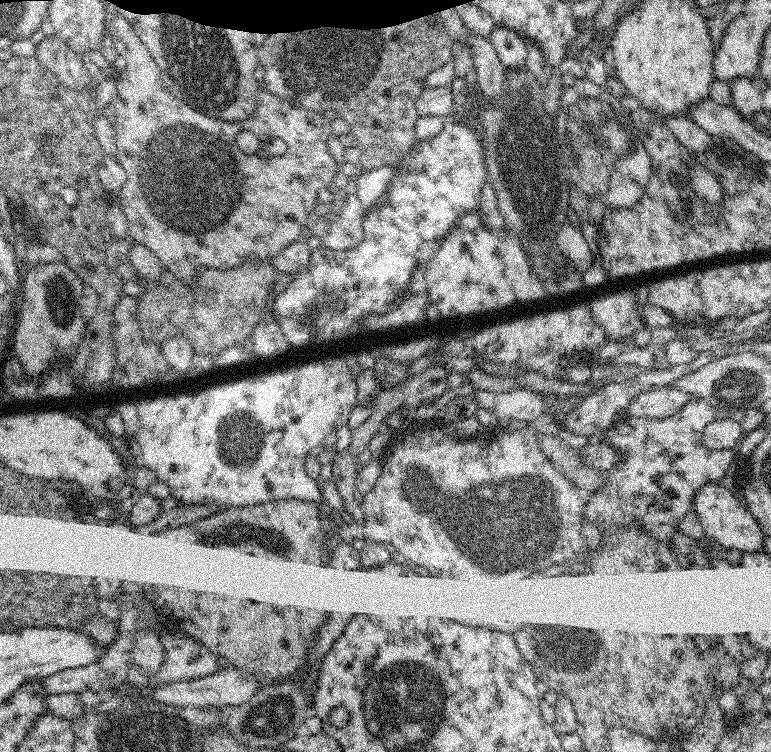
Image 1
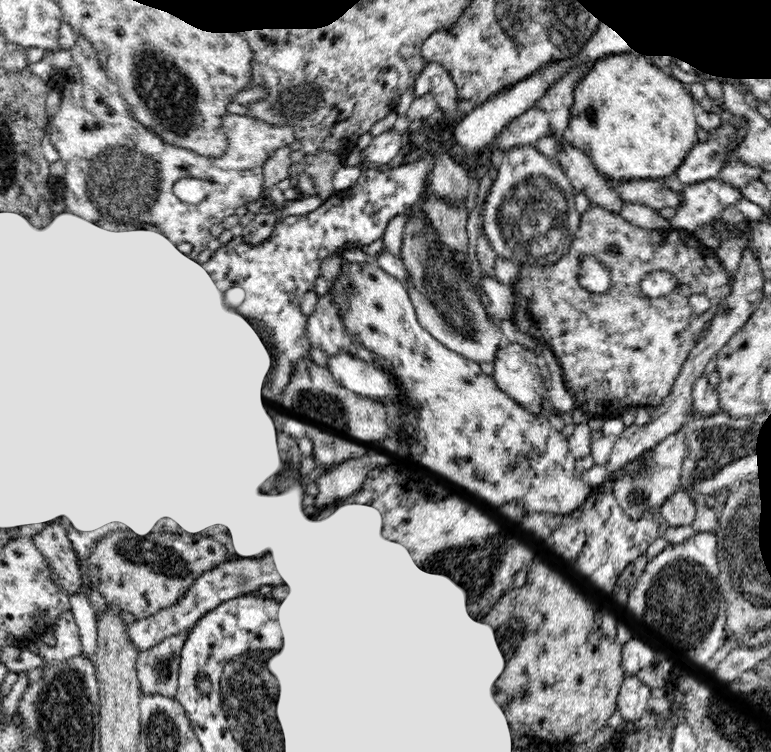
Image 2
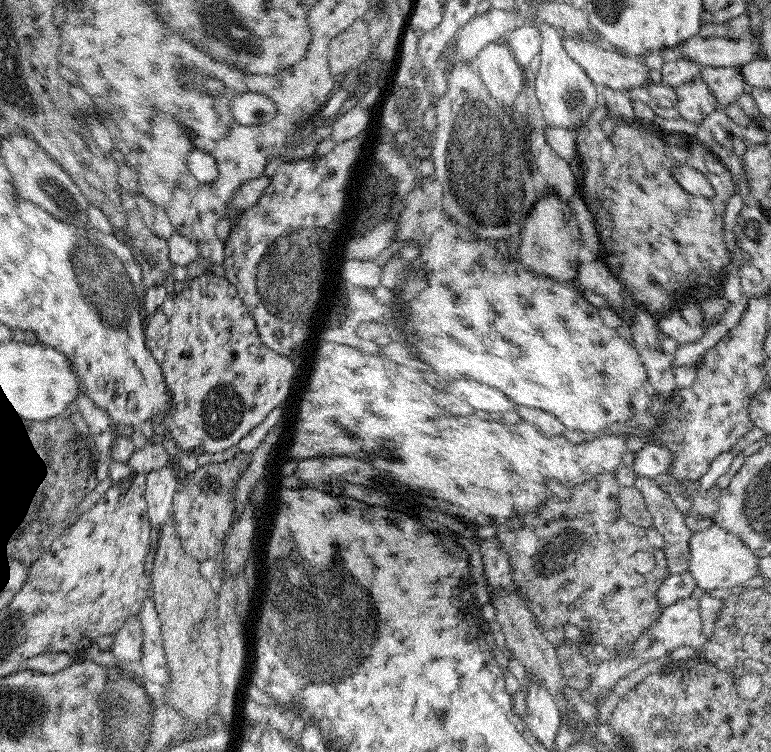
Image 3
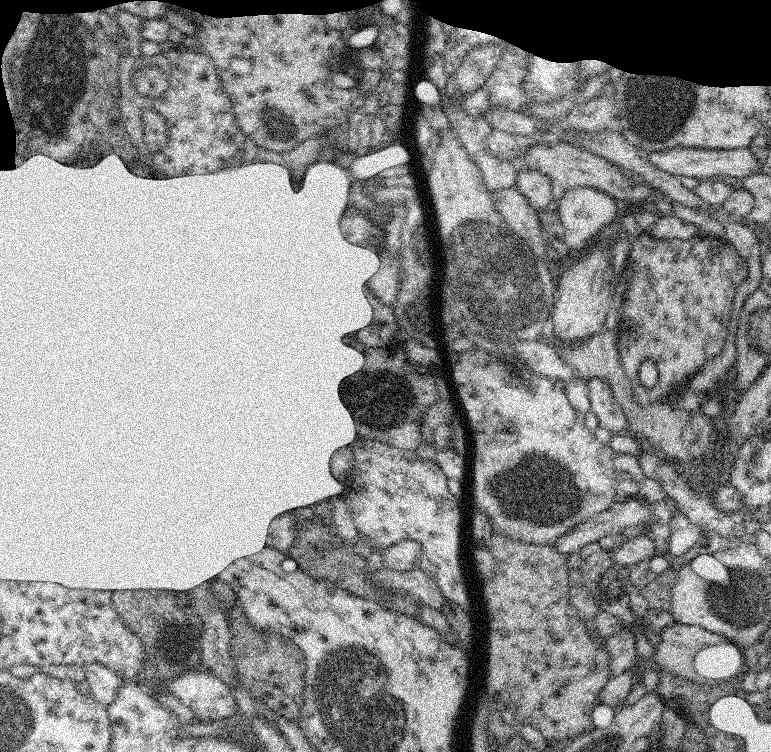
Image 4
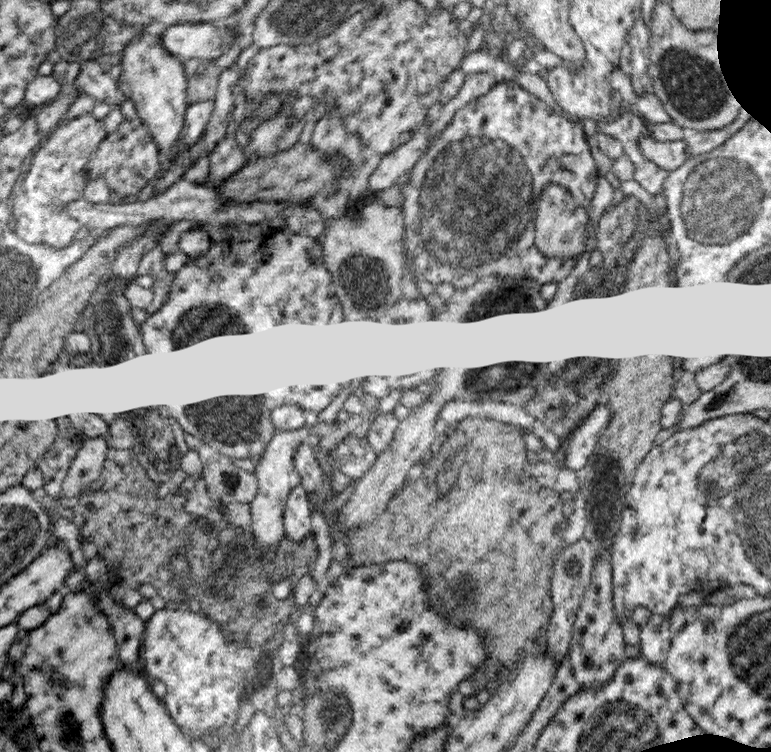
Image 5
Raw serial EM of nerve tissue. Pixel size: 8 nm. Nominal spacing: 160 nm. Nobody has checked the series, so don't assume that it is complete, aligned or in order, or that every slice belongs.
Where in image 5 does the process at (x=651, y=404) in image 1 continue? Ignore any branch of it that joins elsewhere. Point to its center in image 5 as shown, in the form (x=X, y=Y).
(x=240, y=297)

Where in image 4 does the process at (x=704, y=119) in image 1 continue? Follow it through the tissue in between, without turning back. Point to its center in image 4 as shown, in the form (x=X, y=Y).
(x=569, y=168)

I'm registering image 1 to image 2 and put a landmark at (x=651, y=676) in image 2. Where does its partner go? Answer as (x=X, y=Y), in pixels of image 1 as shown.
(x=764, y=663)

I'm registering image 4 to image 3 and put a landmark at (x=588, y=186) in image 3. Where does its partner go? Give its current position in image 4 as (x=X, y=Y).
(x=611, y=287)

